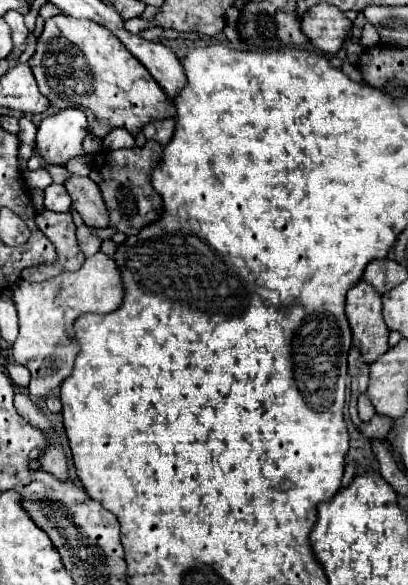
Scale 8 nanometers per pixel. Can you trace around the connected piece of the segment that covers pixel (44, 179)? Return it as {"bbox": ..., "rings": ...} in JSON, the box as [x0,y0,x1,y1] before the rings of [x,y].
{"bbox":[24,168,52,190],"rings":[[[42,168],[42,170],[26,170],[24,172],[24,180],[26,180],[26,184],[30,186],[30,188],[40,188],[40,190],[44,190],[46,186],[50,186],[52,184],[52,178],[50,178],[50,174]]]}

